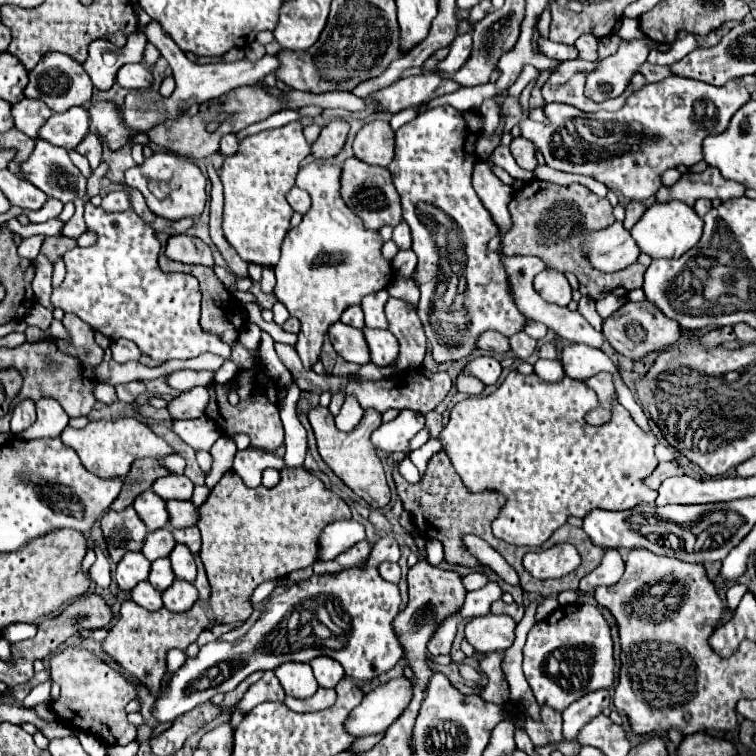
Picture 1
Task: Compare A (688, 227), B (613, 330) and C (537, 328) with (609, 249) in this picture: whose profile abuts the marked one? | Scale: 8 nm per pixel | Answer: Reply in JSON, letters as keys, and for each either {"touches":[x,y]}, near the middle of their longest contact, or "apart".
{"A":{"touches":[635,241]},"B":"apart","C":"apart"}

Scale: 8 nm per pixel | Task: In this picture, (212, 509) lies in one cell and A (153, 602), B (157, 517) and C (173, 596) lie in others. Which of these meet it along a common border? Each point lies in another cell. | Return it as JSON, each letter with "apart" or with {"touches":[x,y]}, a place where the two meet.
{"A":{"touches":[145,608]},"B":"apart","C":{"touches":[181,611]}}

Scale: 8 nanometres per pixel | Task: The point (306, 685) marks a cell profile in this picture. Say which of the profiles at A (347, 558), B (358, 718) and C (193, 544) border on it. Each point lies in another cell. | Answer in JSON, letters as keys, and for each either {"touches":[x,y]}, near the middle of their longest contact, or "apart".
{"A":"apart","B":"apart","C":"apart"}

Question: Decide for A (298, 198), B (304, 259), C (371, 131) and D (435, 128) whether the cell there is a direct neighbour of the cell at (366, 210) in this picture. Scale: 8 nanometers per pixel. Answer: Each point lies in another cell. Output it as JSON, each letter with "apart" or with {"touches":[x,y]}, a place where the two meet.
{"A":"apart","B":{"touches":[350,208]},"C":{"touches":[368,162]},"D":{"touches":[397,191]}}

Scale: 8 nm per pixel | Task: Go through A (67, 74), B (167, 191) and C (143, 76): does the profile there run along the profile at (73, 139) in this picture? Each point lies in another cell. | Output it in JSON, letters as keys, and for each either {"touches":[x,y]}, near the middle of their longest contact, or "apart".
{"A":{"touches":[69,109]},"B":"apart","C":"apart"}

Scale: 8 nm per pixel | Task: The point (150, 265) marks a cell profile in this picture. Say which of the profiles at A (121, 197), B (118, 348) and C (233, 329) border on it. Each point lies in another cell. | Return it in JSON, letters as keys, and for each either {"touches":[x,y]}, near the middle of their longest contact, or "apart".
{"A":{"touches":[114,211]},"B":{"touches":[130,341]},"C":{"touches":[200,299]}}

